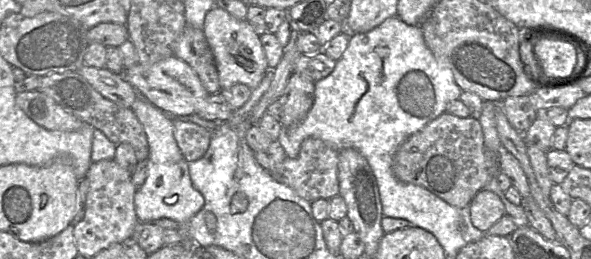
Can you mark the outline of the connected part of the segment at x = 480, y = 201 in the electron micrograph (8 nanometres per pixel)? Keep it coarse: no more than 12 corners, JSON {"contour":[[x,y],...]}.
{"contour":[[480,190],[469,204],[470,219],[487,231],[505,215],[500,197]]}

